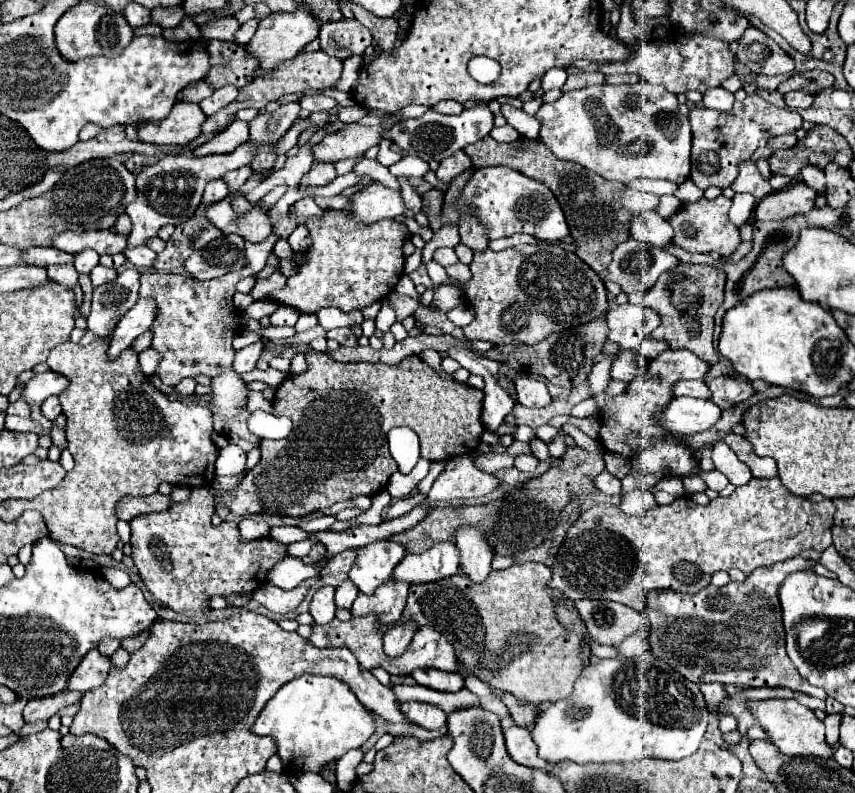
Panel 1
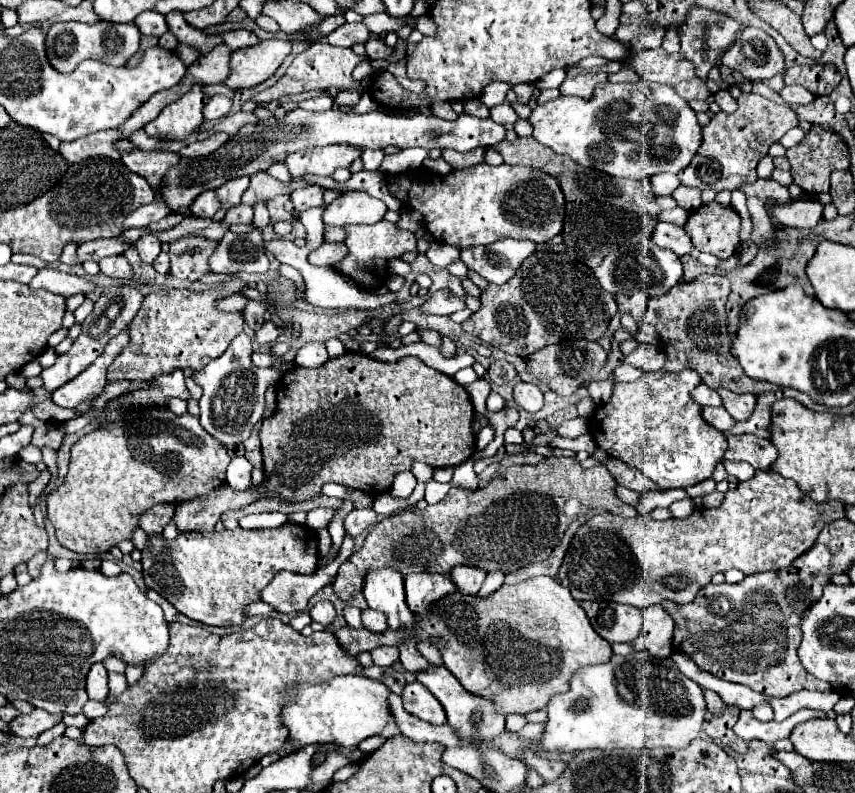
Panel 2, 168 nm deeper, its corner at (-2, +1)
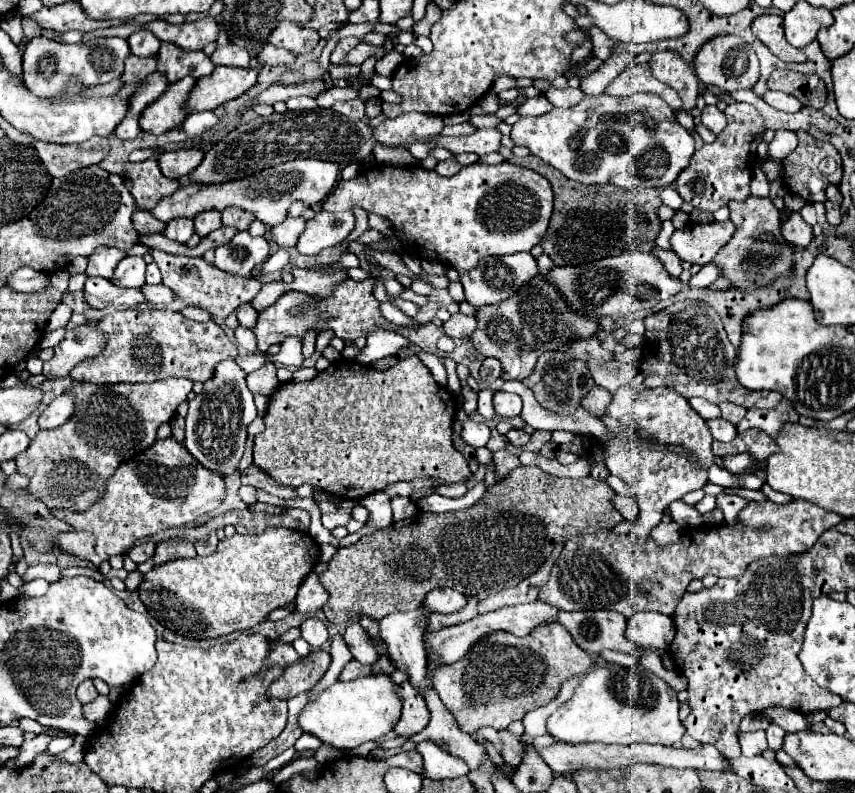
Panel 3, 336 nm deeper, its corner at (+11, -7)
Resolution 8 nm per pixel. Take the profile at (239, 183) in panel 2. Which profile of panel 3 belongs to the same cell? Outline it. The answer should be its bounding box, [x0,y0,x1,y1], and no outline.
[194,210,220,238]

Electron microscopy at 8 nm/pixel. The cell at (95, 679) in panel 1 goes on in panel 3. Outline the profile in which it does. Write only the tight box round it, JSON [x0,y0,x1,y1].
[76,680,98,704]

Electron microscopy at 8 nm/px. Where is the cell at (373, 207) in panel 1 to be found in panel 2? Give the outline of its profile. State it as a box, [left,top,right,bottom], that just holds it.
[325,190,387,226]

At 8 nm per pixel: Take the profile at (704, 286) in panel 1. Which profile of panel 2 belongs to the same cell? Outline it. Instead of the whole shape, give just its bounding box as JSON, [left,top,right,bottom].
[645,274,779,394]

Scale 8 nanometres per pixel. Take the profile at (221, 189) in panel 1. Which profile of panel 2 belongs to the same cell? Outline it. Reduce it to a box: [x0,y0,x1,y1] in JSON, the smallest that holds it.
[189,190,221,218]

